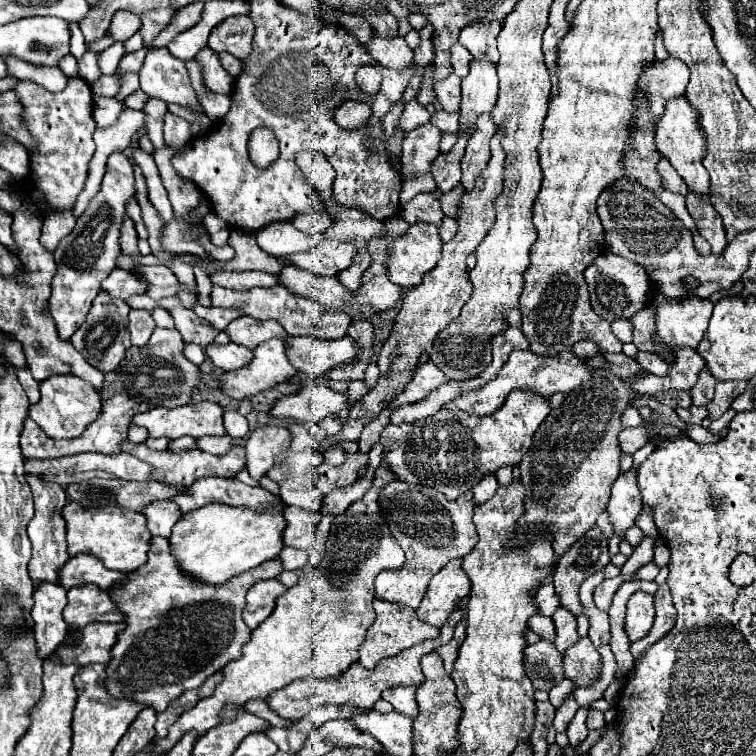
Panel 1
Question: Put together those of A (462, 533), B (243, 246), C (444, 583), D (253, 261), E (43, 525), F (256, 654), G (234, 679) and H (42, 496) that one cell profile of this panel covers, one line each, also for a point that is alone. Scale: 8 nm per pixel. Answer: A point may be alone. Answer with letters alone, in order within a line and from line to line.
A
B D
C
E H
F G

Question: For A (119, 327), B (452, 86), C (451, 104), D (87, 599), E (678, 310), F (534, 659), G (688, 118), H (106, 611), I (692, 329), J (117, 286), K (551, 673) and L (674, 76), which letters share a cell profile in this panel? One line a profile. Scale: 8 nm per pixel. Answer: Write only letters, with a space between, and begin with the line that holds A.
A
B C
D H
E I
F K
G
J
L

